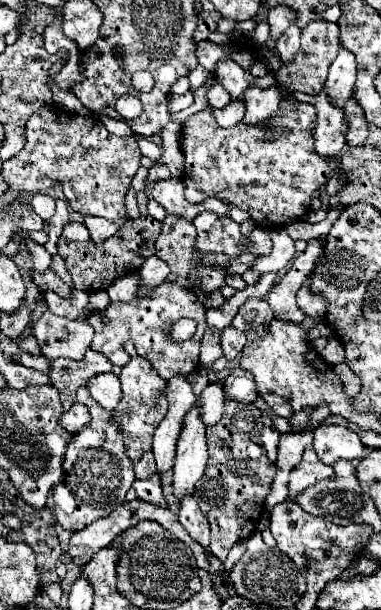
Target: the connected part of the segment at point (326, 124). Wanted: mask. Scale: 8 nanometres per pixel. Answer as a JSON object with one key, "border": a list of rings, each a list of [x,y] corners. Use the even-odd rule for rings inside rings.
{"border":[[[277,84],[281,91],[286,91],[300,100],[300,102],[310,102],[314,104],[318,112],[318,124],[314,128],[314,140],[316,148],[320,154],[330,154],[330,156],[340,156],[344,142],[346,142],[346,132],[348,132],[348,122],[346,122],[346,112],[340,106],[334,106],[330,96],[326,92],[320,92],[316,96],[304,96],[302,92],[292,92],[284,86]]]}

